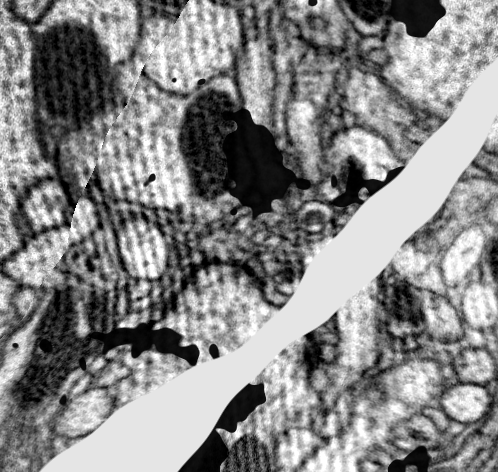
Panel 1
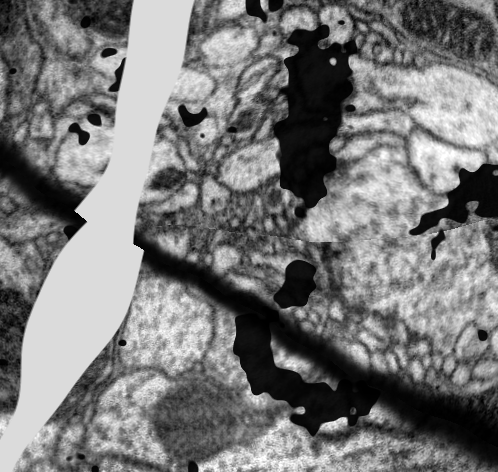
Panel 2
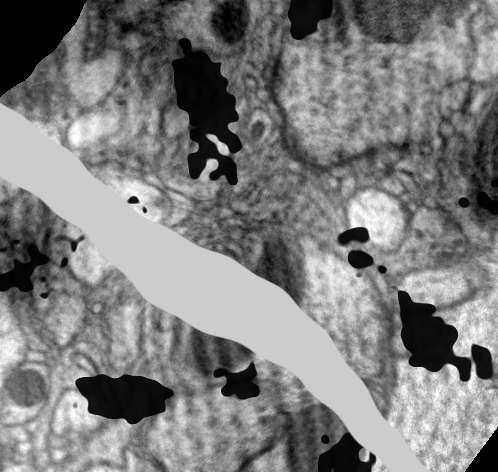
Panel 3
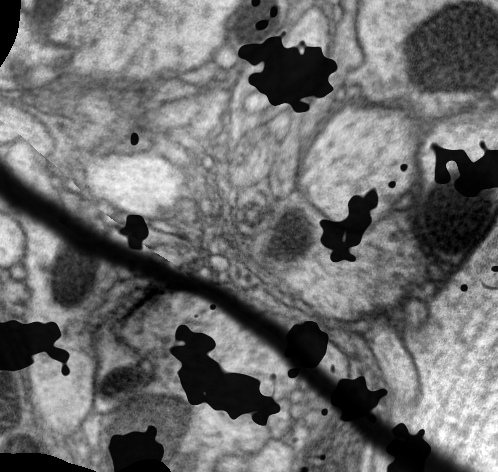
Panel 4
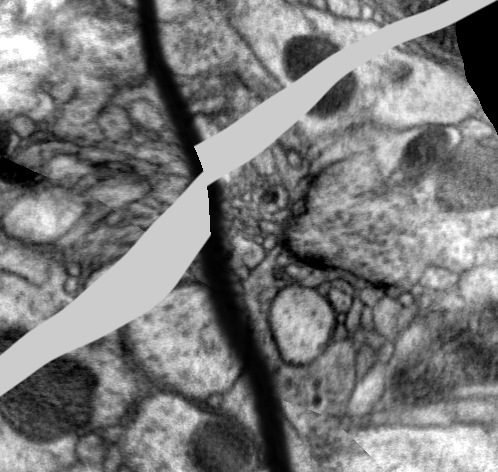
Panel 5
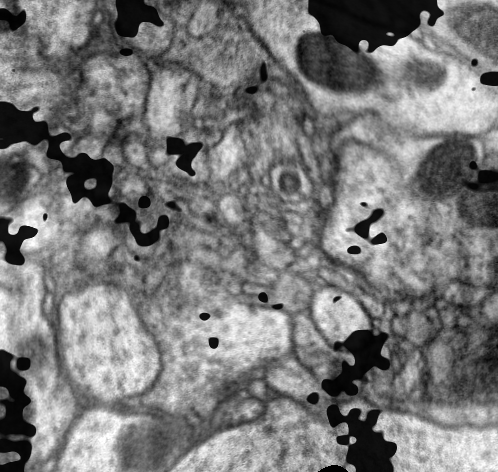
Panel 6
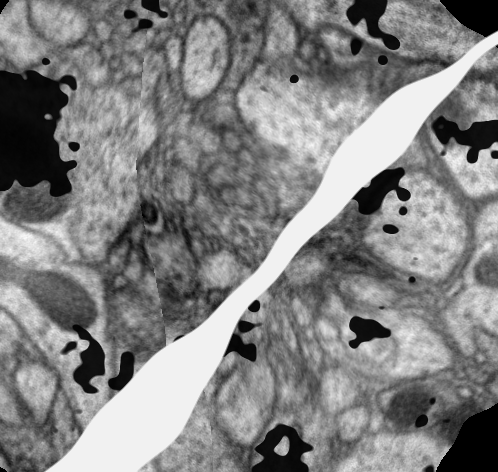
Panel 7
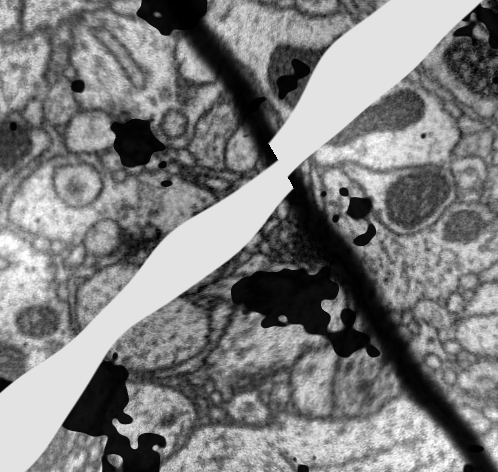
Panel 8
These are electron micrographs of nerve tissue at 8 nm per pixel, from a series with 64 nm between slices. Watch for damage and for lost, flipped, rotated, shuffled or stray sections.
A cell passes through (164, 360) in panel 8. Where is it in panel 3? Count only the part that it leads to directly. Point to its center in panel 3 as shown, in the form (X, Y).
(208, 441)

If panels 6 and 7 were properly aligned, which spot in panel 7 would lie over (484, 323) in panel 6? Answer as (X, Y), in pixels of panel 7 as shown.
(87, 23)

